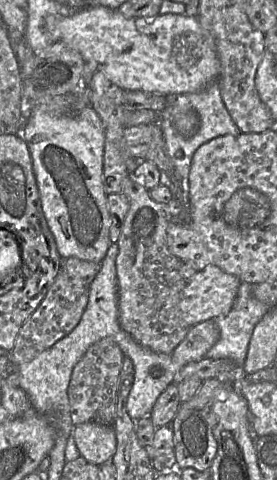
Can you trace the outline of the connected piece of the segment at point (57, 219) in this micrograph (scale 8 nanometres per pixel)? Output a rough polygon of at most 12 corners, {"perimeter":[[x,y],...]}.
{"perimeter":[[90,106],[22,128],[62,259],[101,263],[105,131]]}

